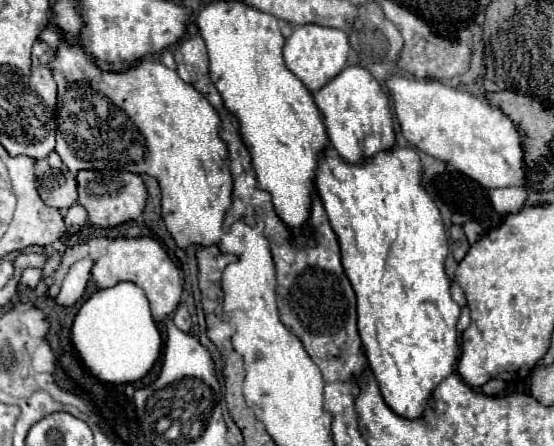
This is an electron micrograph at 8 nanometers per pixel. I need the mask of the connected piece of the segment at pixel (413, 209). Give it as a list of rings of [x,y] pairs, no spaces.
[[[328,147],[320,159],[316,189],[330,225],[340,241],[342,265],[358,299],[358,333],[368,365],[380,385],[386,405],[404,419],[420,419],[434,389],[454,373],[460,357],[456,321],[460,305],[450,297],[450,279],[444,273],[448,237],[438,207],[420,187],[420,159],[410,147],[382,151],[362,165],[344,163]]]

